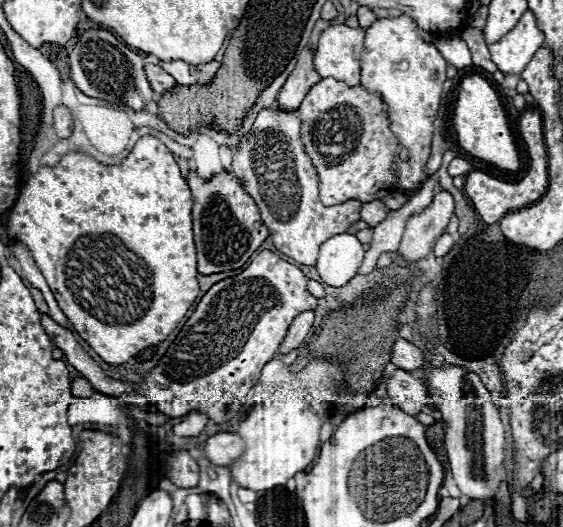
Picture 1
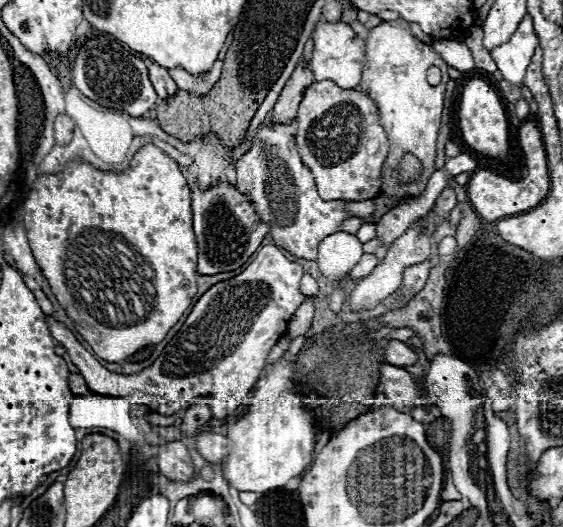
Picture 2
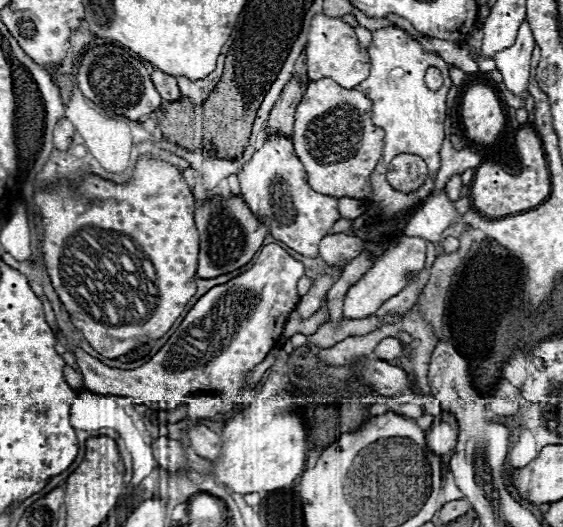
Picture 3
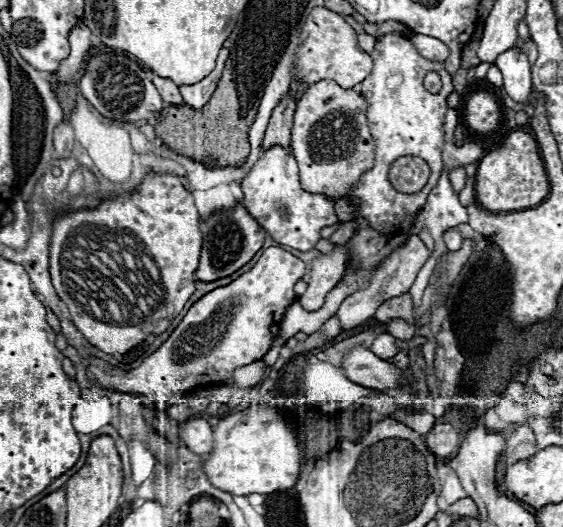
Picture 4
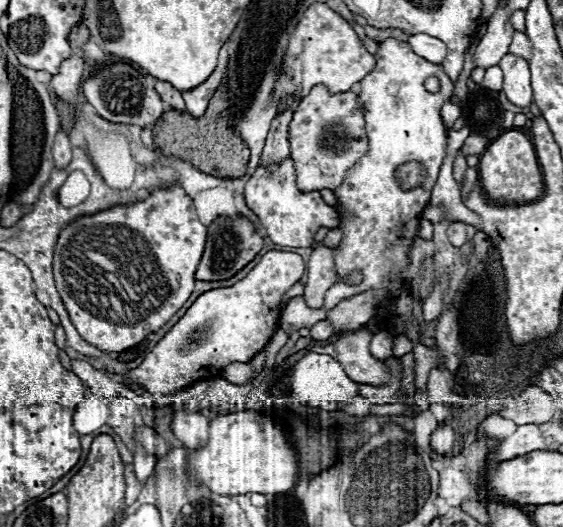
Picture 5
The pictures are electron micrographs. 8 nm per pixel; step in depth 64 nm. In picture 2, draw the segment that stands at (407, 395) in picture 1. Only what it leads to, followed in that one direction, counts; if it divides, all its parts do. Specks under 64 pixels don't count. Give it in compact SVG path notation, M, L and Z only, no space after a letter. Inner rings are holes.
M384 364L380 368L378 390L396 408L410 410L410 408L416 408L416 406L423 406L425 403L421 389L412 380L412 376L404 368L398 368L398 366L392 366L392 364Z

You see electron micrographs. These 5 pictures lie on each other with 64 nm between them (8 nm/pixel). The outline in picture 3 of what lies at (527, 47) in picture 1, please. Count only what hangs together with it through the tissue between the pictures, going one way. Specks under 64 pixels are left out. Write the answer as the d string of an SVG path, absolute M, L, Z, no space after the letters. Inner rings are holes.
M522 22L516 42L512 46L496 52L496 56L494 56L496 66L504 76L504 84L514 94L526 92L528 76L530 76L530 58L532 58L534 46L536 46L536 42L534 42L530 26L528 26L528 22Z

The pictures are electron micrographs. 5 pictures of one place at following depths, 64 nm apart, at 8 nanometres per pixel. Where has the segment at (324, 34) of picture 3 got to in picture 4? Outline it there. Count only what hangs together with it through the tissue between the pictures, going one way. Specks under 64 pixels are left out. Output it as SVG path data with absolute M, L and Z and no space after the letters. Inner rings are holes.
M328 8L312 10L302 28L300 40L302 42L296 50L292 76L304 78L308 84L314 84L318 80L336 80L342 88L352 88L360 84L372 70L372 58L364 50L360 50L356 32L346 24L346 20L340 14Z

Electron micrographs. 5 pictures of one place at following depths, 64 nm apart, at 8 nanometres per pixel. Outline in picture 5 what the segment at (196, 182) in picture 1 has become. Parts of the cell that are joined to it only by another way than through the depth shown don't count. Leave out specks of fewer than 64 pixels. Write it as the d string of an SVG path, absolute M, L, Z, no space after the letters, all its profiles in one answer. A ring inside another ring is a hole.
M218 216L214 222L208 224L208 238L206 238L206 248L202 254L202 260L196 270L196 280L204 282L214 282L214 280L226 280L232 278L238 270L242 270L248 262L254 260L254 256L262 250L262 236L256 232L256 226L252 220L246 216Z

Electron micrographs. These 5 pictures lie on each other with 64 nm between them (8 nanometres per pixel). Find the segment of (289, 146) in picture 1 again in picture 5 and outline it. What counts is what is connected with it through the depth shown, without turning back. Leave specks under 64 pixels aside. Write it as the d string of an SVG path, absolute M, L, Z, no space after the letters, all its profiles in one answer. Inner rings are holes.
M284 158L278 164L258 166L244 186L248 208L260 218L270 240L278 246L312 246L314 234L320 226L336 228L338 214L316 192L300 192L296 186L296 168L292 158Z

